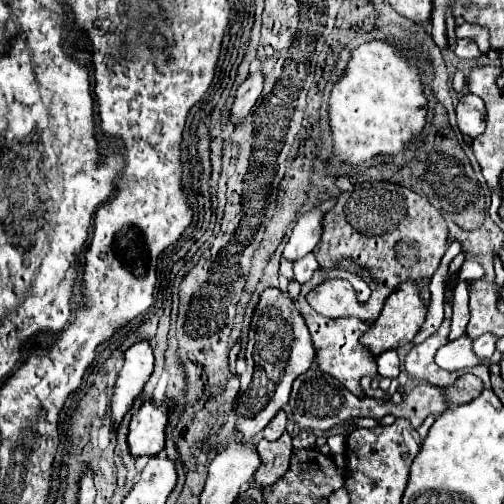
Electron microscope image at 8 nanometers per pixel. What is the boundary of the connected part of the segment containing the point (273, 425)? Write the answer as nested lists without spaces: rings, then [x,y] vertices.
[[[279,410],[279,414],[265,426],[265,430],[263,430],[263,438],[265,438],[265,440],[277,440],[277,438],[285,432],[285,424],[287,424],[285,412]]]

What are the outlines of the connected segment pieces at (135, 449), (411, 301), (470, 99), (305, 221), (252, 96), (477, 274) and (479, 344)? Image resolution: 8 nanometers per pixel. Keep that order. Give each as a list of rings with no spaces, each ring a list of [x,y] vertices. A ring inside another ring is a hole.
[[[145,400],[133,414],[129,426],[129,450],[135,458],[159,454],[163,450],[165,426],[173,406],[173,400],[163,400],[159,404],[153,400]]]
[[[405,282],[399,290],[395,290],[395,294],[391,294],[385,300],[385,306],[383,306],[379,318],[369,326],[369,330],[359,338],[359,342],[361,342],[361,346],[367,346],[367,350],[371,350],[371,354],[375,354],[375,356],[379,356],[385,350],[397,350],[415,338],[415,334],[419,332],[419,328],[425,320],[425,314],[427,314],[427,308],[423,306],[423,302],[419,298],[419,290],[415,290],[415,286]]]
[[[475,94],[461,96],[457,108],[457,126],[465,136],[479,136],[485,130],[485,104]]]
[[[325,204],[325,206],[313,208],[311,212],[299,216],[299,220],[297,220],[287,244],[285,244],[285,250],[283,250],[283,256],[289,262],[295,262],[295,260],[303,258],[305,254],[309,254],[317,246],[319,234],[323,232],[323,228],[319,226],[319,218],[323,218],[323,212],[329,206],[331,204]]]
[[[255,70],[237,88],[237,96],[235,96],[233,110],[231,110],[233,112],[233,118],[231,118],[233,124],[239,124],[249,114],[249,110],[253,108],[253,104],[261,96],[261,92],[263,92],[263,72],[261,70]]]
[[[469,258],[469,260],[465,260],[465,264],[461,266],[461,272],[459,272],[459,278],[457,278],[457,280],[469,280],[469,282],[473,282],[473,280],[479,280],[479,278],[483,278],[483,276],[485,276],[483,266],[481,266],[477,260]]]
[[[483,334],[481,338],[477,338],[473,342],[473,352],[479,358],[491,358],[491,354],[495,352],[495,342],[497,342],[497,338],[491,338],[491,334]]]

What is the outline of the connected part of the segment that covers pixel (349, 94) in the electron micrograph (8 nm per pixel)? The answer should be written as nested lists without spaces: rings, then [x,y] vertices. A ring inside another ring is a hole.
[[[369,40],[353,50],[353,58],[347,66],[347,74],[333,86],[329,100],[329,120],[333,130],[333,166],[339,160],[347,164],[363,164],[371,162],[375,156],[397,154],[401,148],[407,148],[409,140],[421,132],[427,116],[427,100],[423,96],[421,74],[415,66],[411,66],[409,58],[403,58],[395,46],[385,40]]]

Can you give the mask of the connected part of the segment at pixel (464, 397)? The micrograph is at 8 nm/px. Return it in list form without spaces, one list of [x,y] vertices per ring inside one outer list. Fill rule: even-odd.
[[[473,374],[459,376],[451,386],[445,388],[445,400],[447,406],[459,406],[475,400],[481,394],[481,380]]]

